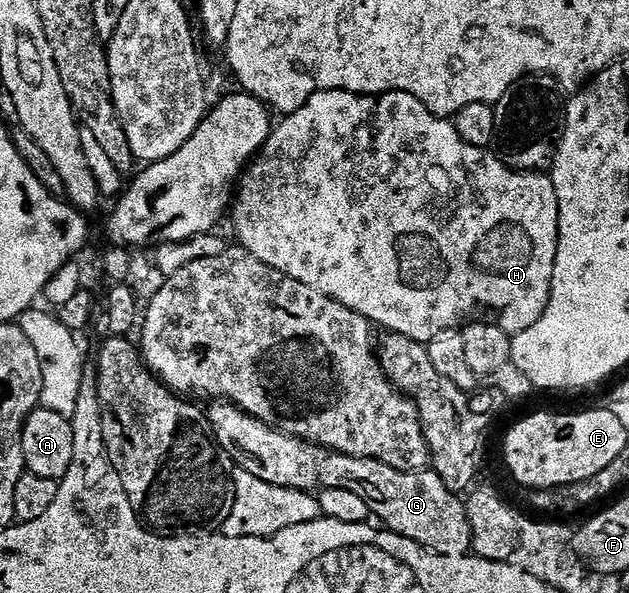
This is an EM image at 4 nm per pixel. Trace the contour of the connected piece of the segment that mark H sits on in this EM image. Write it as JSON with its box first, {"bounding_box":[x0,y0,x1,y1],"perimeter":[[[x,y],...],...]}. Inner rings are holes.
{"bounding_box":[233,90,559,342],"perimeter":[[[329,90],[328,92],[314,92],[307,99],[305,106],[301,106],[295,112],[288,112],[282,117],[283,120],[272,127],[267,141],[263,143],[263,149],[258,156],[252,159],[247,165],[241,179],[237,184],[237,195],[233,200],[233,212],[235,208],[235,232],[239,235],[238,243],[252,252],[261,262],[265,262],[270,268],[276,268],[279,272],[285,273],[289,278],[341,302],[345,307],[352,308],[357,314],[361,314],[365,319],[370,320],[372,325],[379,324],[388,333],[399,332],[403,336],[408,336],[420,342],[426,342],[434,338],[438,332],[443,332],[447,328],[459,328],[468,322],[490,322],[496,324],[501,330],[508,334],[524,332],[533,326],[545,314],[545,306],[549,306],[551,297],[551,287],[553,286],[553,266],[557,258],[557,246],[559,245],[559,203],[557,202],[557,190],[553,186],[550,175],[543,172],[514,172],[509,166],[505,166],[494,151],[469,146],[457,134],[454,123],[450,119],[442,116],[434,116],[423,103],[413,94],[408,92],[381,92],[377,96],[358,96],[355,92],[338,92]]]}

